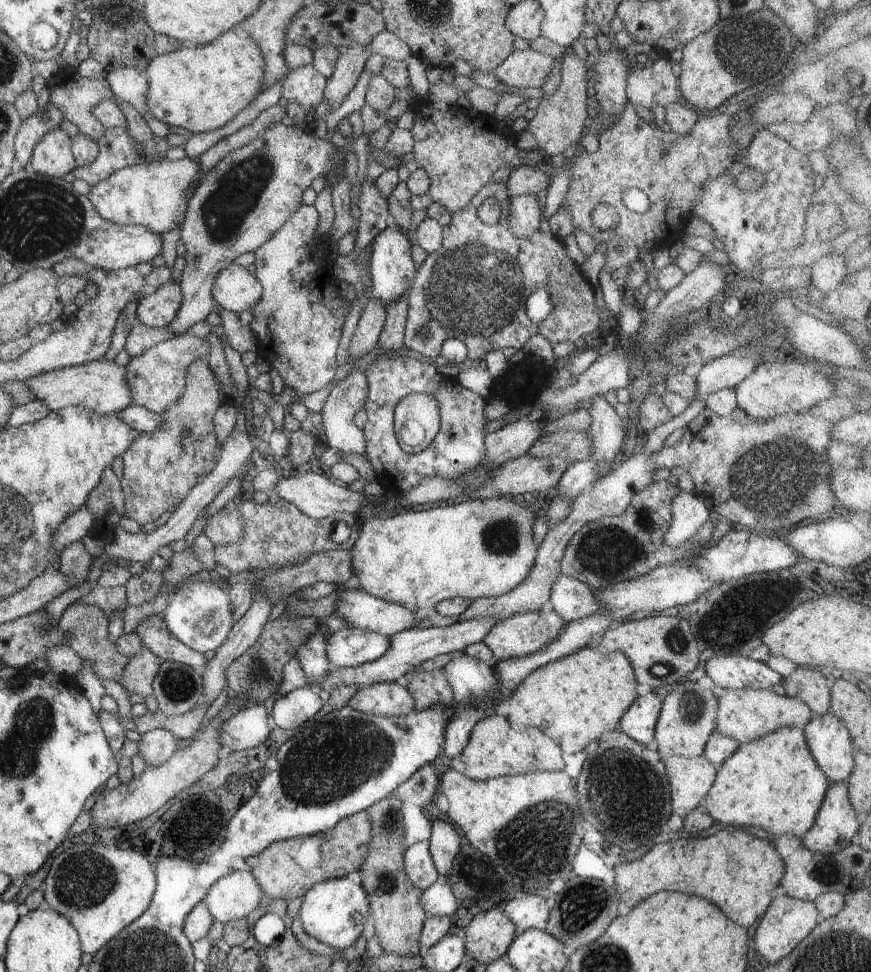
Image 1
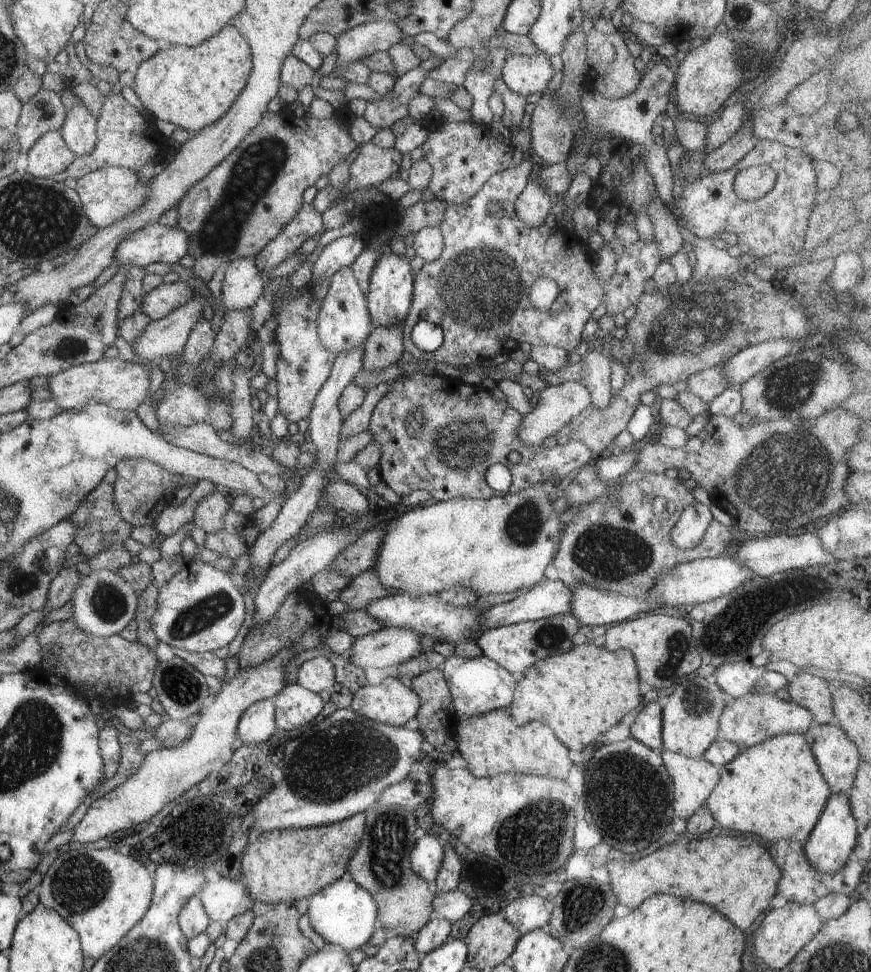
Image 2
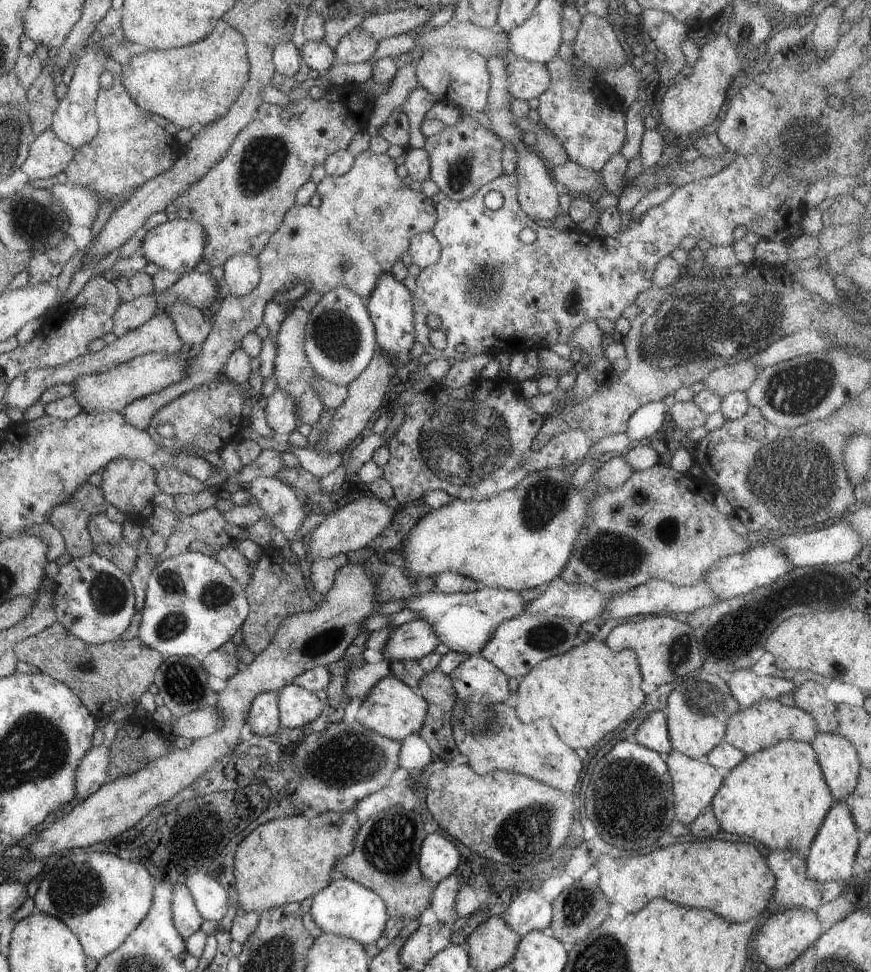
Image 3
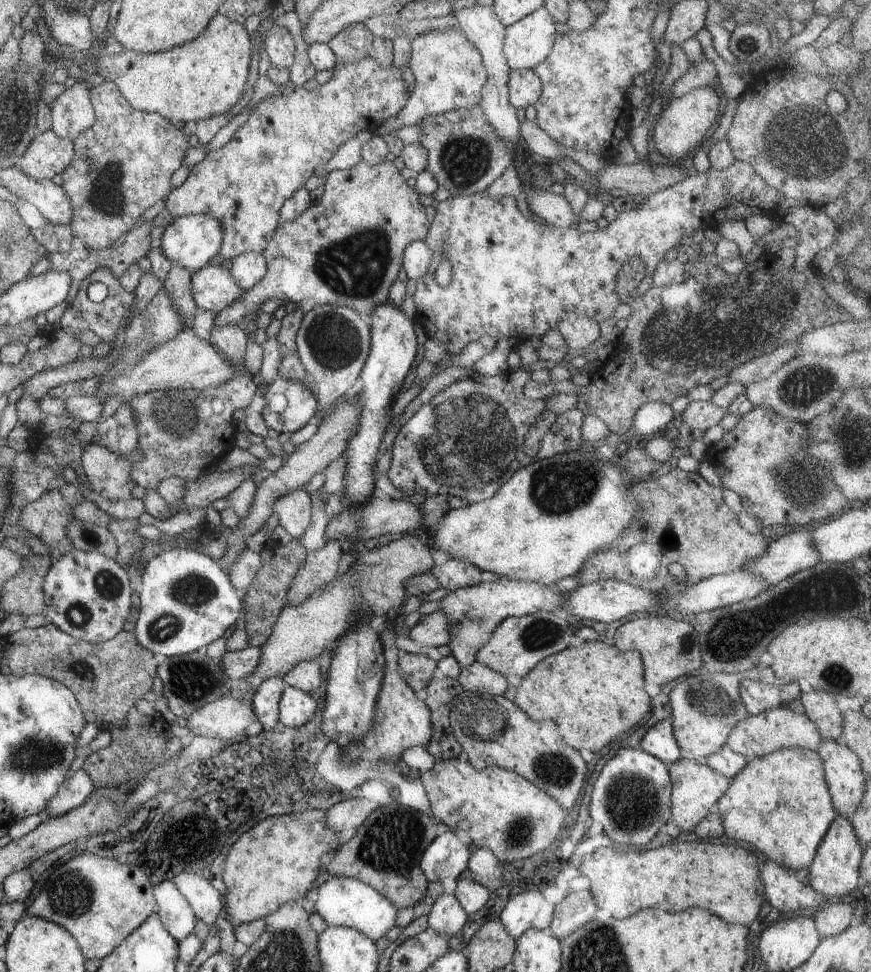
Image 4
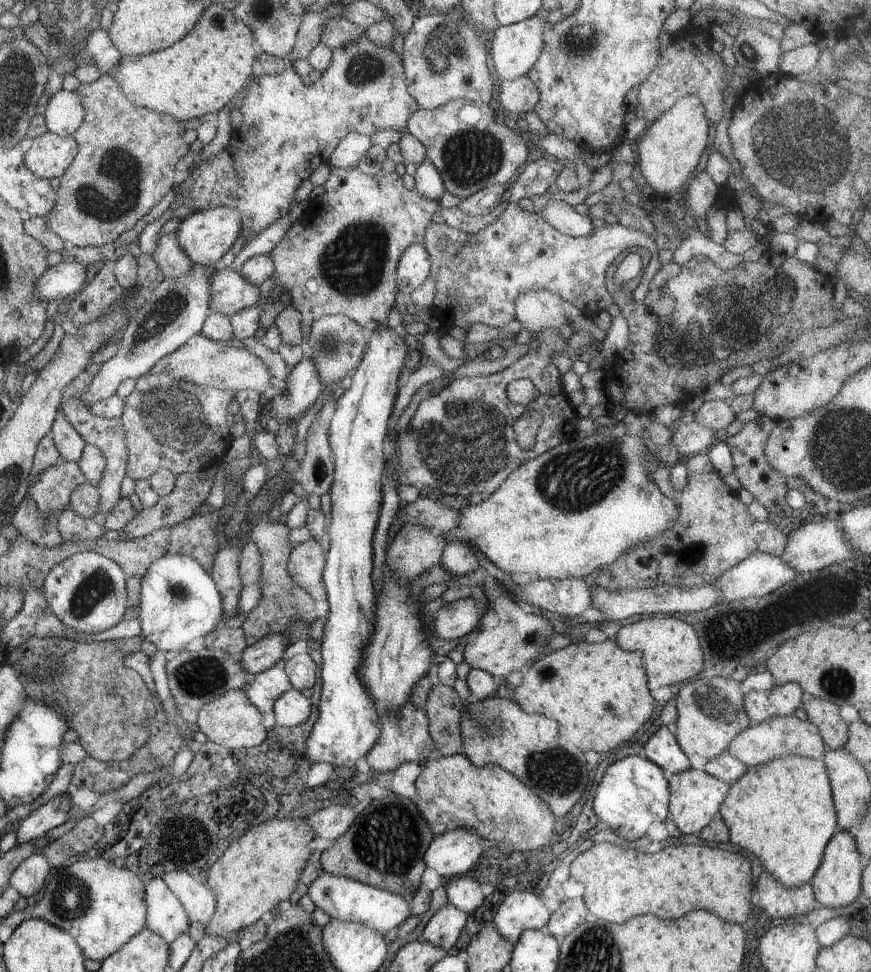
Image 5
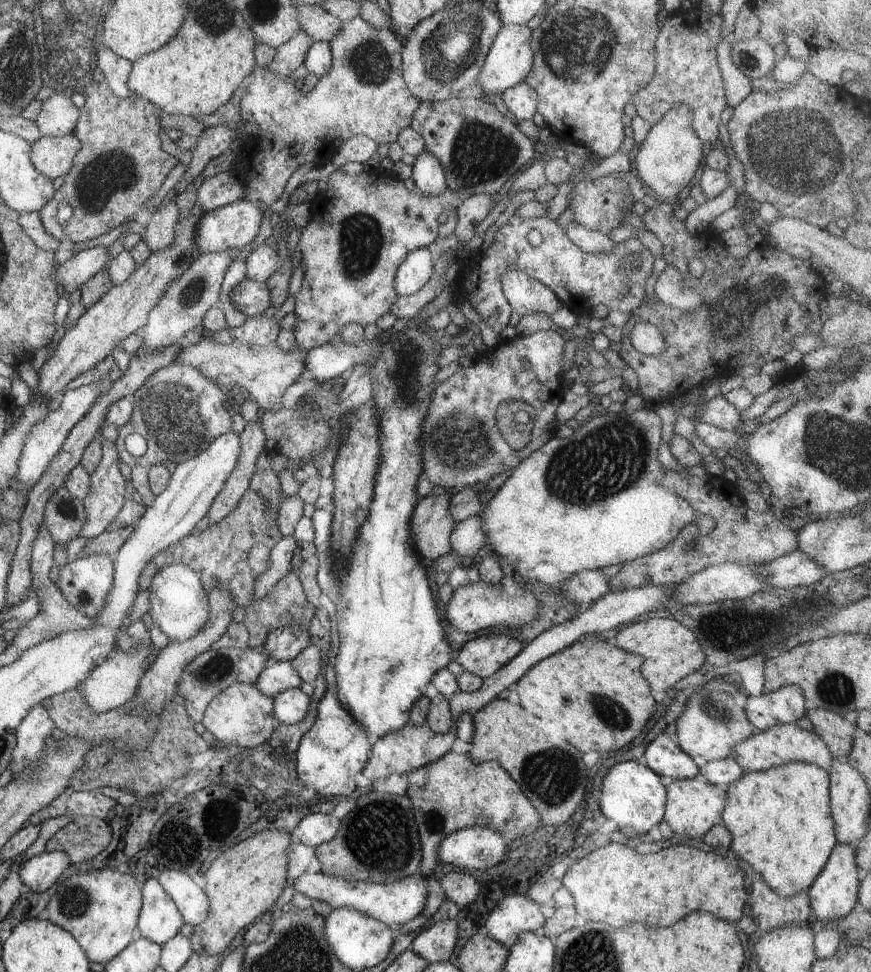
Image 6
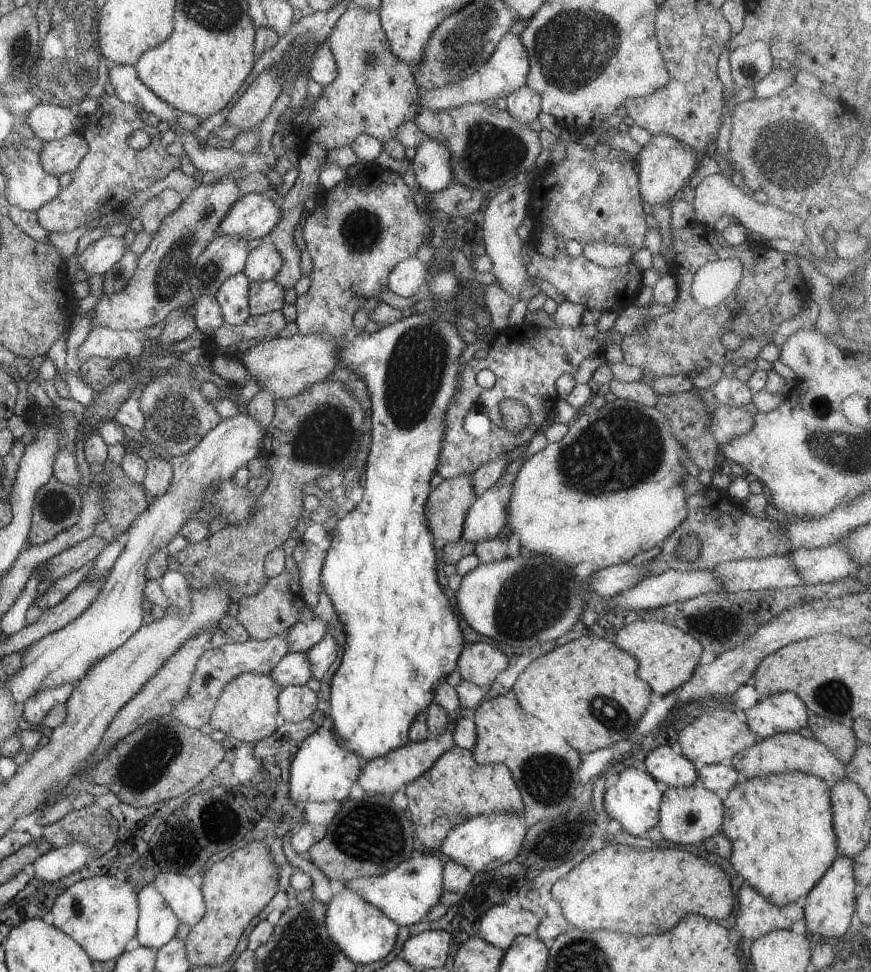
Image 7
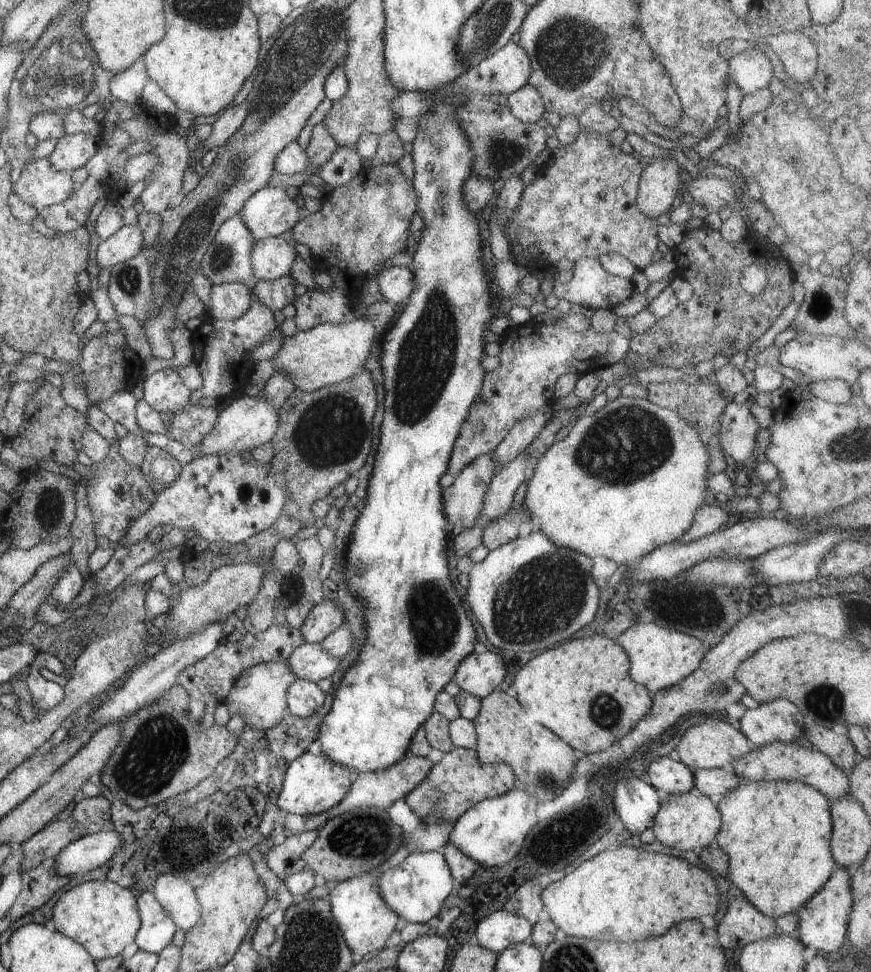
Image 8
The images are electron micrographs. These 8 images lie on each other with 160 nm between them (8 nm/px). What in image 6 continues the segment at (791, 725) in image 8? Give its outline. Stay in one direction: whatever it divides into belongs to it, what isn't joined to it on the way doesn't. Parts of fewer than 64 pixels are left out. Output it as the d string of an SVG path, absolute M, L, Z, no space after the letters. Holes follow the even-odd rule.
M783 686L760 696L748 695L744 710L748 720L763 731L800 720L806 714L804 700L806 697L799 686Z

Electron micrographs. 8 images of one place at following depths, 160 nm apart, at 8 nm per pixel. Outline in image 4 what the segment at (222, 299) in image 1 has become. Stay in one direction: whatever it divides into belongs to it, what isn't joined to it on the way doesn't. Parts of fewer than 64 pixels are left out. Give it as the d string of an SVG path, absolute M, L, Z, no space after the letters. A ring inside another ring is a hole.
M245 253L232 260L230 273L240 288L248 291L264 279L268 266L261 253Z

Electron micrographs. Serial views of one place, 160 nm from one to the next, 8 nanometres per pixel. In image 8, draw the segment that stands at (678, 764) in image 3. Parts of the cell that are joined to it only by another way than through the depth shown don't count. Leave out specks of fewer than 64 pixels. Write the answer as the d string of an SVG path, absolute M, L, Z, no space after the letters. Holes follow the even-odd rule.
M695 786L684 794L661 796L660 808L655 814L653 832L655 840L670 848L678 850L694 850L711 845L718 834L722 819L714 802L702 794Z

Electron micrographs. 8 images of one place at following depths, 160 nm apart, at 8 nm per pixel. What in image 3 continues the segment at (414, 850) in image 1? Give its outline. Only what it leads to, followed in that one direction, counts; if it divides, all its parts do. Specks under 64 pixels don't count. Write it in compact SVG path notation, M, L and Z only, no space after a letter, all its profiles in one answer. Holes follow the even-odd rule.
M434 833L424 838L418 865L421 875L432 882L432 888L436 888L446 876L454 874L459 862L460 850L448 835Z

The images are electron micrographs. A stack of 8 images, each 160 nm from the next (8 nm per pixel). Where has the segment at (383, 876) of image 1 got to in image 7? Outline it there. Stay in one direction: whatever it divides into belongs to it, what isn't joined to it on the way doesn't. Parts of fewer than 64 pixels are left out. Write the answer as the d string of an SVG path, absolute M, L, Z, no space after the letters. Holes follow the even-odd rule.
M372 795L362 799L347 799L334 820L327 826L327 833L314 843L305 855L324 872L327 878L344 884L352 879L382 876L402 861L412 857L415 830L407 810L392 801L392 796Z

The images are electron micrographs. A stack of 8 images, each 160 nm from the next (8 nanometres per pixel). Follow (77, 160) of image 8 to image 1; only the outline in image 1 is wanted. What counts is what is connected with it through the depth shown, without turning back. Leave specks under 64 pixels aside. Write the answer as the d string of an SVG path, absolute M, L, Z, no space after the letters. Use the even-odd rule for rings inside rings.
M61 128L50 130L50 132L34 146L34 150L32 150L30 164L32 165L33 171L46 177L62 179L66 173L73 172L77 168L72 147L73 142L65 130L61 130Z

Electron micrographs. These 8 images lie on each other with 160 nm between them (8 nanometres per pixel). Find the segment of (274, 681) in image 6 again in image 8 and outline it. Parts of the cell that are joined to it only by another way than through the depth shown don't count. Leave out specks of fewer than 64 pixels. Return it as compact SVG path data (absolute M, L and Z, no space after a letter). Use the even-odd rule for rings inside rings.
M304 642L287 658L287 665L296 679L317 683L322 678L330 678L340 660L328 654L319 644Z

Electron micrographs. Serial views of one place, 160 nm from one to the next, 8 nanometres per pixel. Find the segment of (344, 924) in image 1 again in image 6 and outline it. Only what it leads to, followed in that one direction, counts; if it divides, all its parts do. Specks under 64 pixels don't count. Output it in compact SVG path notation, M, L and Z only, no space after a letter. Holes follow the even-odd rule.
M322 872L304 873L295 880L297 892L306 894L311 900L326 902L332 909L354 909L359 913L382 921L388 926L402 926L409 920L421 914L428 897L429 878L414 874L411 877L401 878L395 883L381 885L362 881L349 881L345 878L333 877Z

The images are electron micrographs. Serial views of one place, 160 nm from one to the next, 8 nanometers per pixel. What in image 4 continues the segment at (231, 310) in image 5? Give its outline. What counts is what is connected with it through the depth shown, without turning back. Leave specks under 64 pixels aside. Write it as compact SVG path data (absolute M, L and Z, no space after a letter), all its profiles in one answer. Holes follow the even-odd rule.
M210 265L194 274L192 292L198 311L210 310L215 315L227 310L228 306L232 306L246 294L246 290L236 284L230 270Z

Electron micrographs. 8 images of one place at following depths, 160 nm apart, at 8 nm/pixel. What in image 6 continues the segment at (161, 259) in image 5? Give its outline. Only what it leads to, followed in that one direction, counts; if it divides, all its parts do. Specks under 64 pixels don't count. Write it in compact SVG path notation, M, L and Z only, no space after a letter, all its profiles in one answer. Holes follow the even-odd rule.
M173 200L162 210L156 211L148 222L144 242L152 253L172 246L176 237L176 222L179 221L178 207Z

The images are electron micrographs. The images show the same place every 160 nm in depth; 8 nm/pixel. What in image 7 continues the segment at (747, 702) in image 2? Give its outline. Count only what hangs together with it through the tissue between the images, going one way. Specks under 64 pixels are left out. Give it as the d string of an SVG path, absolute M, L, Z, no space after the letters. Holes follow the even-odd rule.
M778 733L746 747L731 758L730 765L742 775L743 779L753 779L769 774L780 774L786 771L812 773L834 786L840 779L847 776L845 764L840 762L831 750L828 750L816 738L806 738L800 733Z

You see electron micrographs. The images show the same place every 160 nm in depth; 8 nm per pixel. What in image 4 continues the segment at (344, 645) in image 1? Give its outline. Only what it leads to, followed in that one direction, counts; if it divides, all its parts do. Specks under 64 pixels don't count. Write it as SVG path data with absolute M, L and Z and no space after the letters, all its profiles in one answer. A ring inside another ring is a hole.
M441 611L428 615L421 615L418 623L409 630L407 636L410 640L418 642L420 646L432 646L438 649L448 645L450 641L450 622L448 616Z

